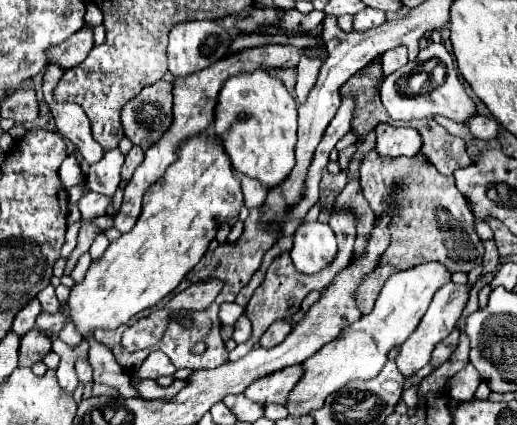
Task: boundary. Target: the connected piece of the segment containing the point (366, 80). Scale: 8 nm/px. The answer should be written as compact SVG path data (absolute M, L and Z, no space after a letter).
M374 60L364 70L356 72L356 78L350 78L344 84L344 90L340 90L342 100L348 98L348 94L352 94L352 98L356 98L356 114L352 116L352 132L360 136L356 144L352 144L350 148L344 148L340 152L338 162L340 162L342 170L348 168L348 162L352 160L354 152L364 142L366 134L372 132L378 122L392 126L392 118L380 104L380 96L378 96L378 88L376 88L380 84L380 80L382 80L382 62Z

